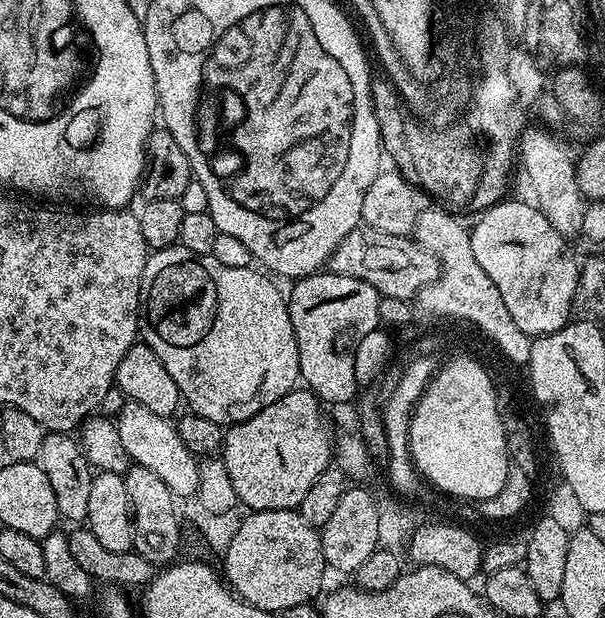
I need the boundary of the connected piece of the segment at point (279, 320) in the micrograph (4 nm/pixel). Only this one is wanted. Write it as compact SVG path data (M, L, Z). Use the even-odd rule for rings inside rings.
M181 246L147 255L138 307L140 340L160 358L164 370L172 374L172 382L176 382L185 407L190 407L187 409L193 415L223 426L239 424L295 391L300 380L296 330L292 330L287 297L273 282L257 267L224 266L214 256L196 254Z

